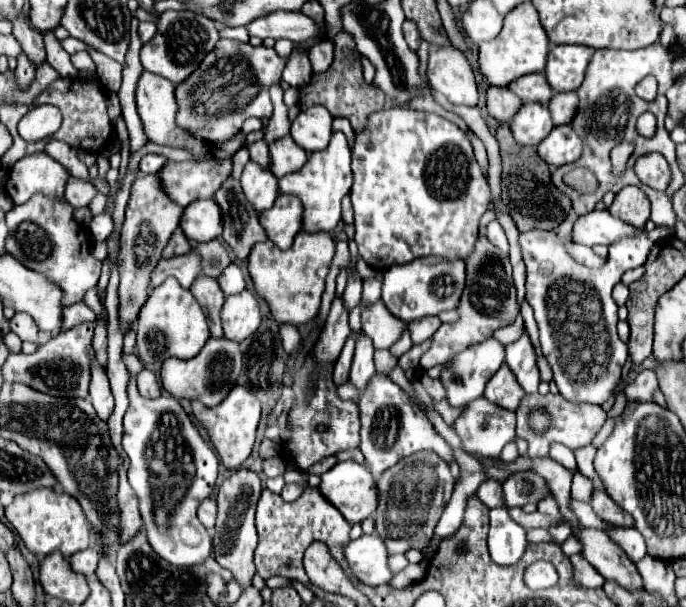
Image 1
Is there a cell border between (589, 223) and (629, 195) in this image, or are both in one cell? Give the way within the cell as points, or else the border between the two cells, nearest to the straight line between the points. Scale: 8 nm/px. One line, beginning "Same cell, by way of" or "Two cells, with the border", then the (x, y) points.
Two cells, with the border (608, 209), (612, 216), (644, 230)

